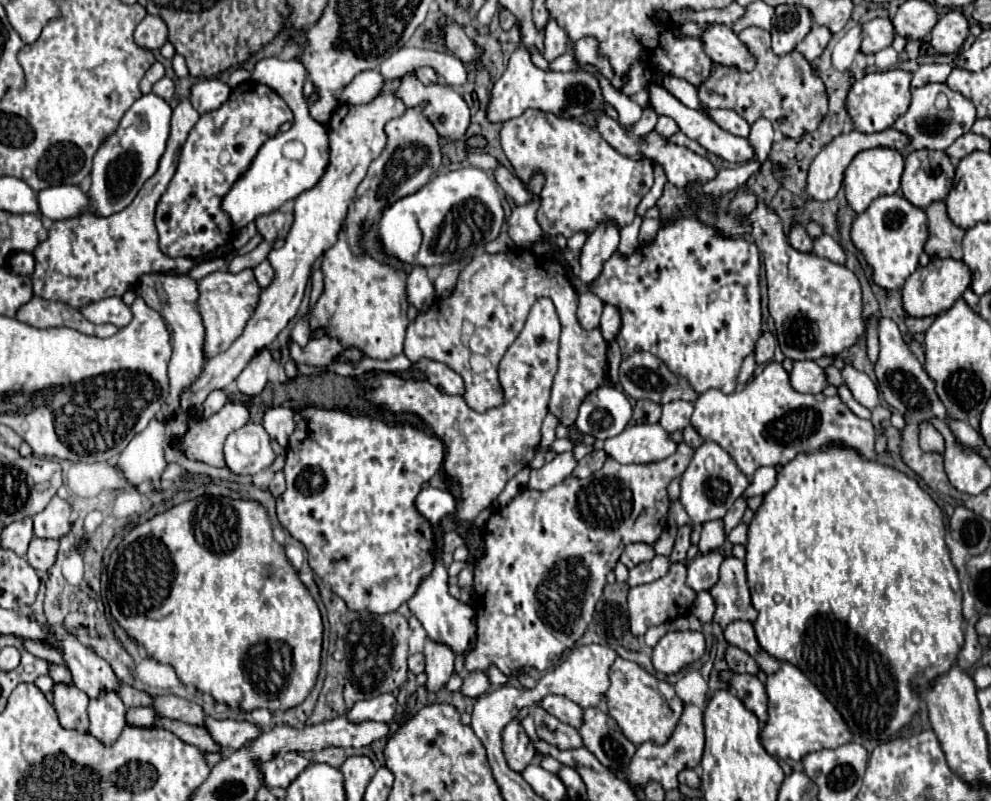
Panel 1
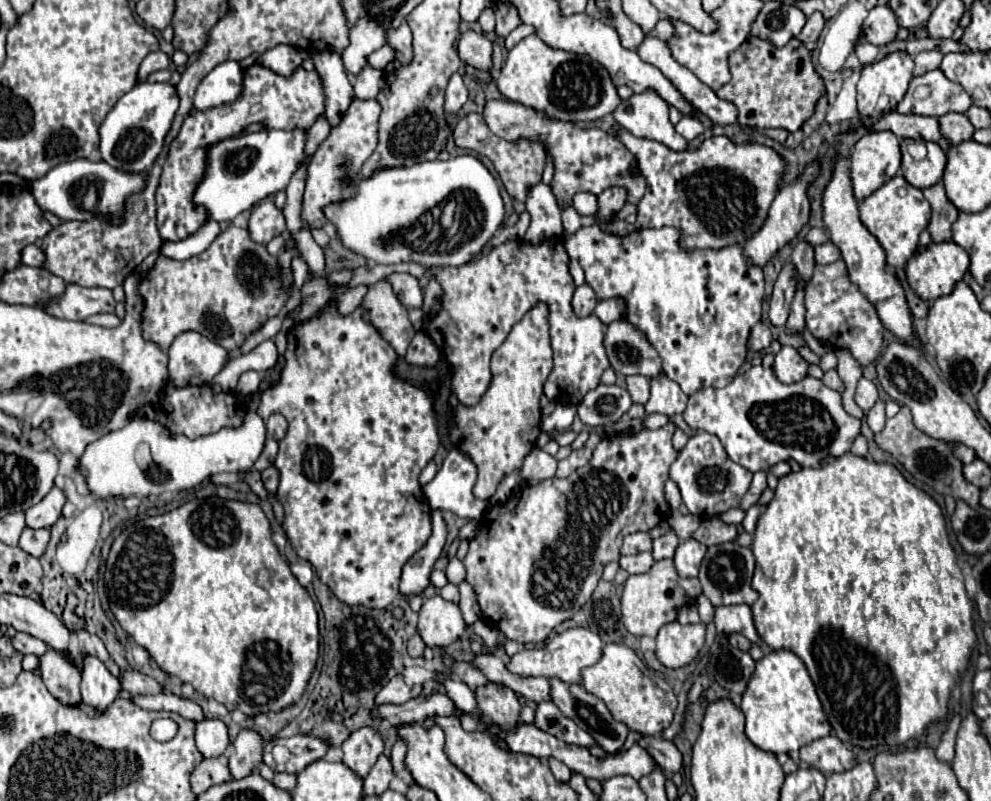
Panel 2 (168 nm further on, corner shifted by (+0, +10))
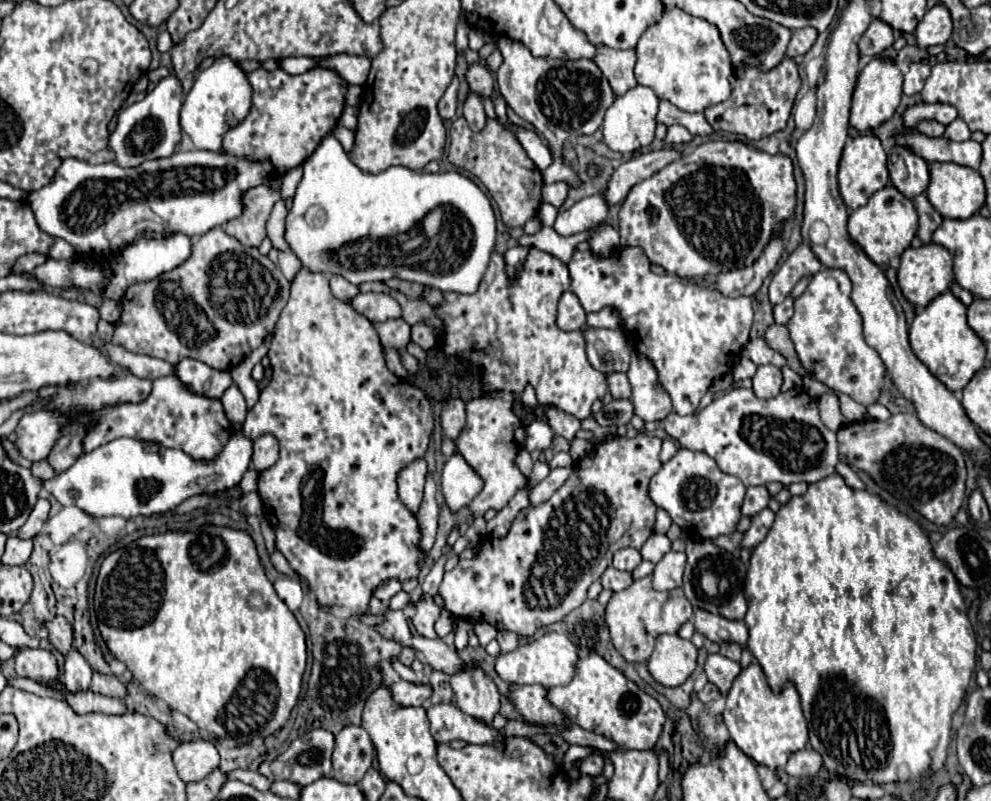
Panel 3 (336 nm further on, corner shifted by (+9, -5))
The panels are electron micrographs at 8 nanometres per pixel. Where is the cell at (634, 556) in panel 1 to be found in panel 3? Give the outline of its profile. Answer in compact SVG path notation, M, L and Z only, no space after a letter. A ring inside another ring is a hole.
M621 548L621 550L617 550L615 556L613 556L613 568L633 572L633 570L639 566L641 560L643 560L643 558L641 558L639 550L635 550L635 548Z

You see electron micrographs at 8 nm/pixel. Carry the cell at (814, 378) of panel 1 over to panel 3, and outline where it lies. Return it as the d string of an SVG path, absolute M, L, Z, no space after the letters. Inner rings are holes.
M773 364L767 366L759 366L757 374L753 376L753 392L759 398L773 398L781 392L781 370Z

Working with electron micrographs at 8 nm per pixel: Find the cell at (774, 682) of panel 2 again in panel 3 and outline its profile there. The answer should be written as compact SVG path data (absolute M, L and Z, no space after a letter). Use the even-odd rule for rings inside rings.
M757 662L749 664L735 678L723 712L723 722L729 728L731 740L757 764L763 764L771 770L785 768L793 752L805 750L809 744L807 722L803 718L801 700L793 684L785 684L781 692L773 692L765 682L765 674Z

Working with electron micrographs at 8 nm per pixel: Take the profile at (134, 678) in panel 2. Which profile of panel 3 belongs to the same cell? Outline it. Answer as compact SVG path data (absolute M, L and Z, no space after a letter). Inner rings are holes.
M93 674L93 682L91 682L91 690L95 694L103 694L103 696L111 696L111 698L125 698L127 696L127 686L117 678L117 676L105 676L105 674Z

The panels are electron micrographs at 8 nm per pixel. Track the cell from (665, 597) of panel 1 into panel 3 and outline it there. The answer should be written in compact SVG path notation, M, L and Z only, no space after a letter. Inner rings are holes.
M641 578L635 580L629 588L615 592L607 604L605 612L605 622L611 632L613 646L617 648L619 654L627 662L637 662L637 660L647 660L653 652L655 638L659 634L675 634L681 624L685 624L693 616L693 606L689 600L685 600L685 594L681 588L669 590L669 592L657 592L651 586L651 578Z

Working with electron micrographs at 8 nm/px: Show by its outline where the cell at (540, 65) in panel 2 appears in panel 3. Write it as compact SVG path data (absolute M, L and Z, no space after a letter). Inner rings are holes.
M501 36L497 46L503 54L503 64L497 72L497 86L507 106L531 124L553 148L561 148L565 140L589 136L603 124L607 108L613 104L609 82L591 60L551 60L533 58L531 52L515 40Z

